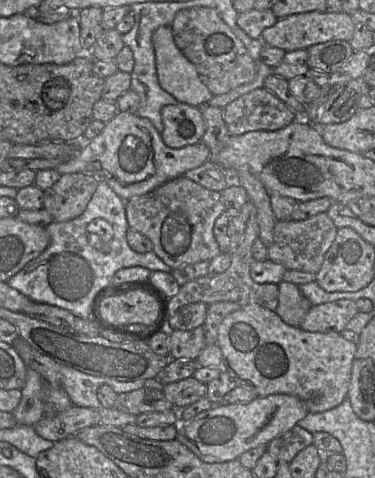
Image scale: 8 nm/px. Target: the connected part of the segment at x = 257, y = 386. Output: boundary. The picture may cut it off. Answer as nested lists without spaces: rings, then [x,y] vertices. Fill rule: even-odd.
[[[247,304],[229,314],[218,327],[217,345],[223,353],[222,371],[227,371],[237,385],[265,397],[289,394],[299,398],[310,413],[330,410],[348,397],[352,362],[357,345],[337,332],[308,332],[286,324],[275,311],[257,304]]]

